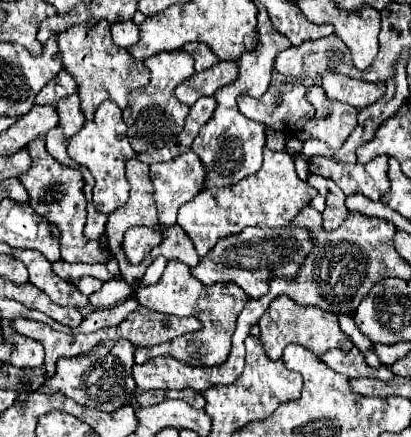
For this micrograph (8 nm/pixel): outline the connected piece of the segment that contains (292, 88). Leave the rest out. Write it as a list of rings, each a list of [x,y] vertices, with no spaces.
[[[273,81],[261,99],[241,97],[237,99],[239,111],[253,121],[261,121],[277,131],[287,131],[295,121],[313,117],[313,105],[305,97],[307,89],[301,83]]]

